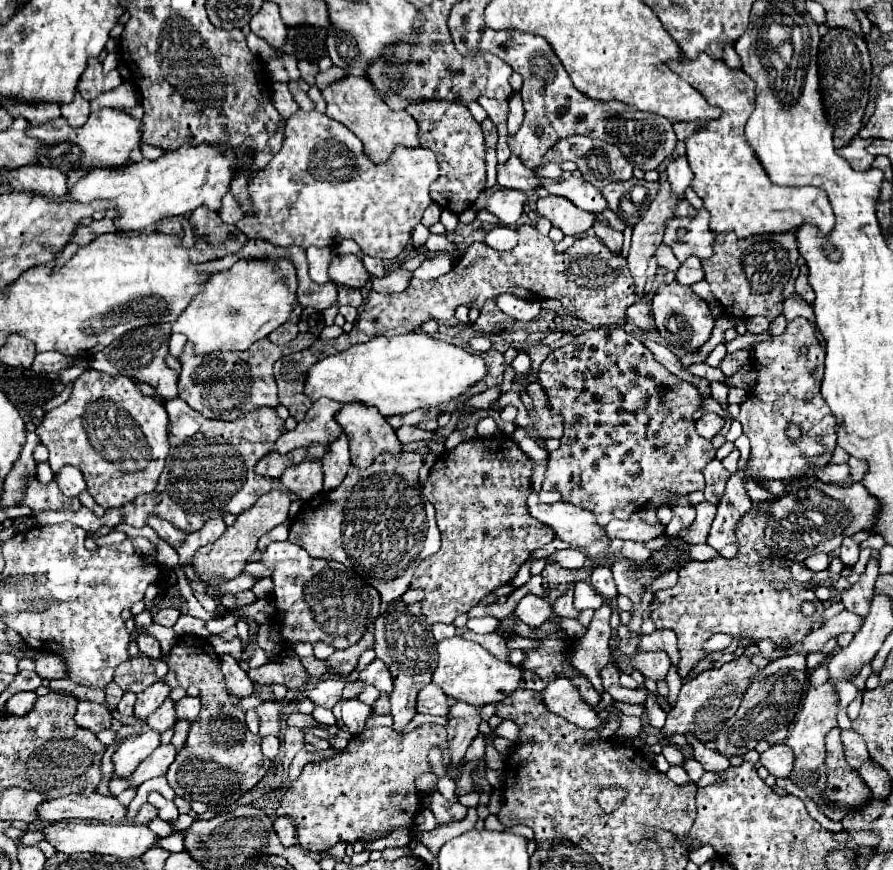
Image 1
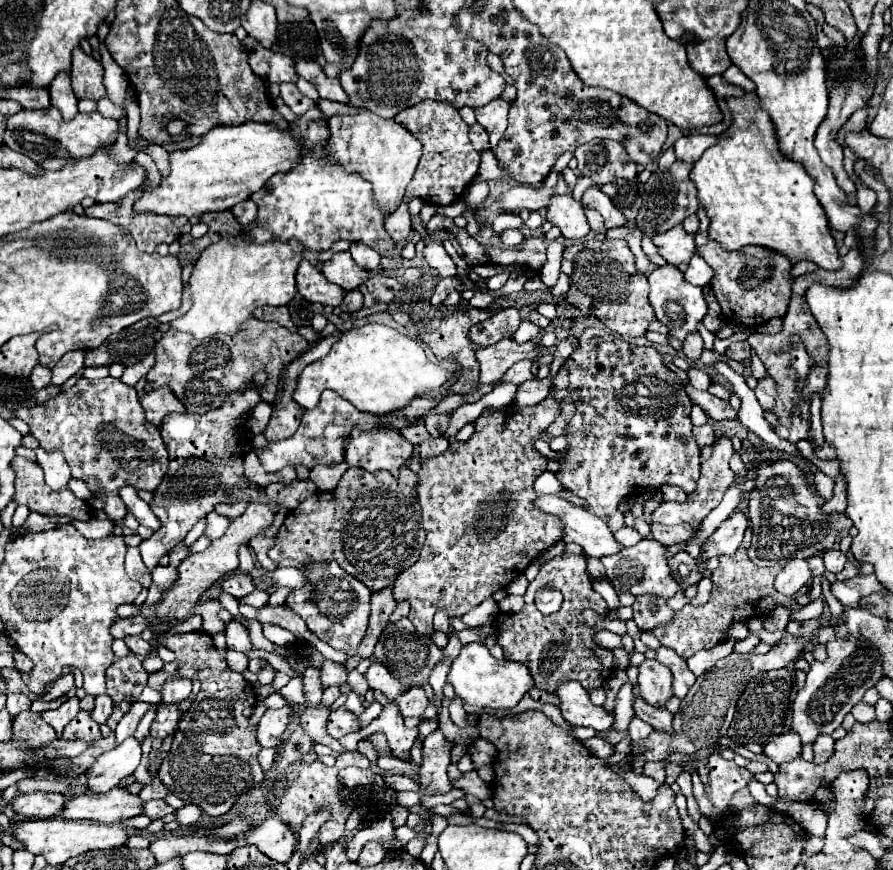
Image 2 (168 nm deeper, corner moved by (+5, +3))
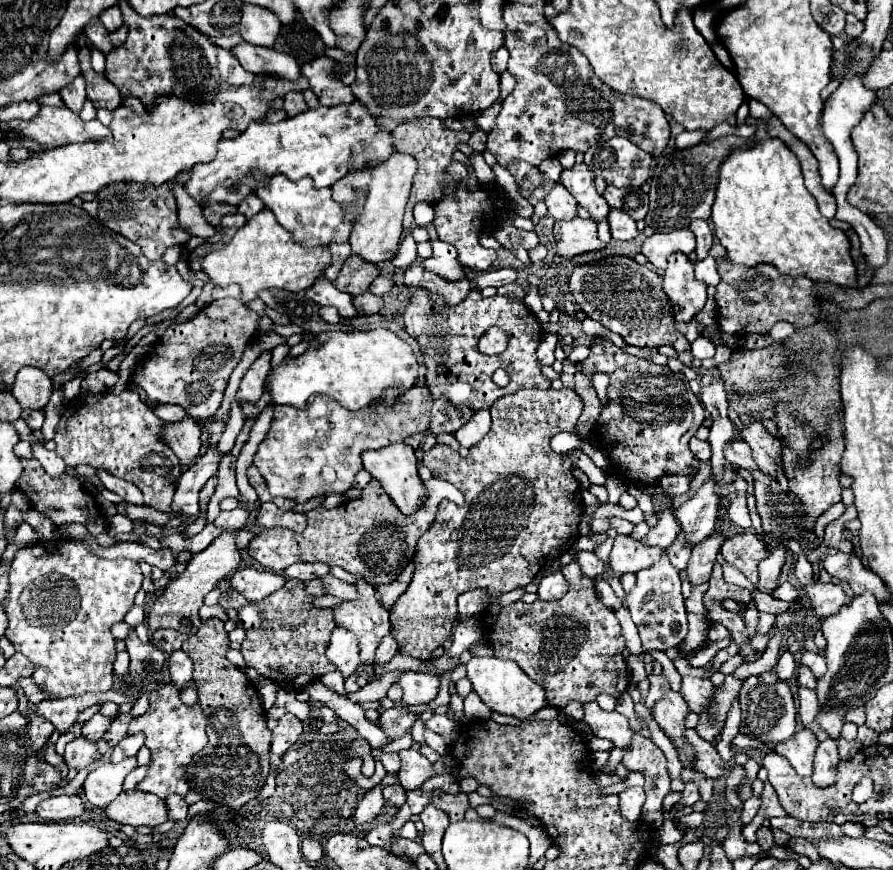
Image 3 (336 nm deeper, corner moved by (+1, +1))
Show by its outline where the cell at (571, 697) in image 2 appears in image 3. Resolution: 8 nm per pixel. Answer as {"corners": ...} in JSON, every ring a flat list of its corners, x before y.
{"corners":[[596,702,584,704,584,722,592,728,594,736,608,738,618,748,628,748,634,732,628,726,628,720,618,712,606,712]]}

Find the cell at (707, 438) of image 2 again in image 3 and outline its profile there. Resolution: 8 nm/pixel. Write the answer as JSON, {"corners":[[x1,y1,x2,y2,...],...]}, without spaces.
{"corners":[[696,436,690,440,690,450,696,460,710,460,710,444,708,440,698,440]]}

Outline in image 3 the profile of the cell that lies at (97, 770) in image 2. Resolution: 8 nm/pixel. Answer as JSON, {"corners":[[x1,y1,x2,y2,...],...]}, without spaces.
{"corners":[[128,756,122,762,104,762,96,770,92,770,84,782,84,794,92,806,104,808,110,804,120,792,124,778,136,768,136,756]]}

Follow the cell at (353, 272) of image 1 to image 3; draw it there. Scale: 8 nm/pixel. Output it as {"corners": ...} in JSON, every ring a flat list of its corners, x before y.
{"corners":[[350,256,344,262,344,268,342,268,342,272,340,272,340,276,336,278,334,284,342,292,348,292,350,296,358,296,358,294,364,294,368,290,368,286,372,284,372,280,378,274,380,272,374,264,360,260,360,256]]}

